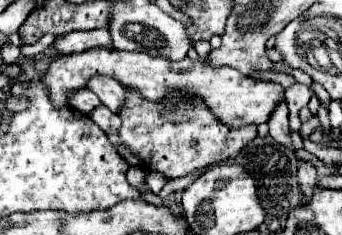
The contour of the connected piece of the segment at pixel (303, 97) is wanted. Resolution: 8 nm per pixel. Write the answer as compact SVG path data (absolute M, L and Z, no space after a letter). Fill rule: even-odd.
M294 82L290 88L286 88L286 102L288 108L290 108L290 128L292 130L298 130L300 128L298 110L308 104L310 96L312 96L310 88L304 86L304 84L300 84L300 82Z

